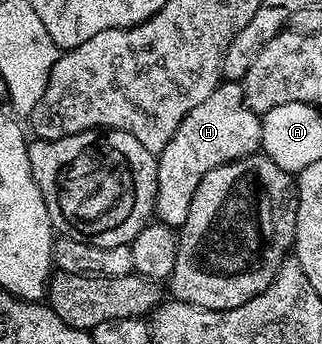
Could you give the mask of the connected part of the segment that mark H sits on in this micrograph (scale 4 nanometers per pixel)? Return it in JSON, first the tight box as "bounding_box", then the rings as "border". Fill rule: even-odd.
{"bounding_box":[155,82,262,229],"border":[[[221,82],[220,86],[202,101],[202,105],[194,105],[190,113],[178,125],[174,137],[166,145],[166,149],[158,152],[156,160],[156,209],[155,218],[168,227],[178,229],[190,214],[190,201],[194,201],[194,189],[210,173],[210,169],[218,169],[218,165],[226,165],[230,161],[238,161],[247,155],[255,155],[261,150],[262,137],[261,116],[250,109],[244,100],[244,89],[239,82]]]}

